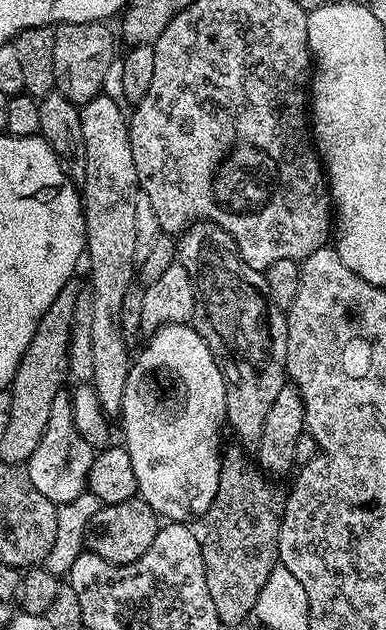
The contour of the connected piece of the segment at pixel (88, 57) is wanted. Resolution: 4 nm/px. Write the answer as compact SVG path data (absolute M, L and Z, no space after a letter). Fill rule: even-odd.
M62 22L55 27L54 76L55 89L61 90L67 101L77 104L91 100L101 93L112 57L116 54L116 42L112 30L104 22Z

